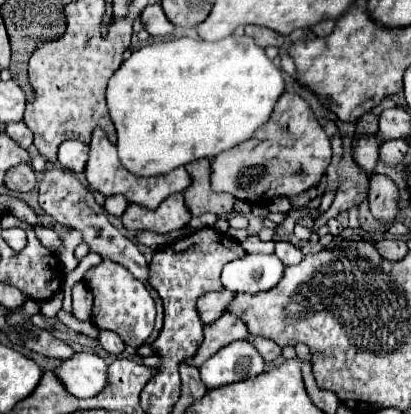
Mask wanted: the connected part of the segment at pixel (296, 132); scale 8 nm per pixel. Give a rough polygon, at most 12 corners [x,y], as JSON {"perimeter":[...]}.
{"perimeter":[[299,94],[279,98],[275,140],[211,160],[211,190],[253,206],[319,184],[331,144]]}

